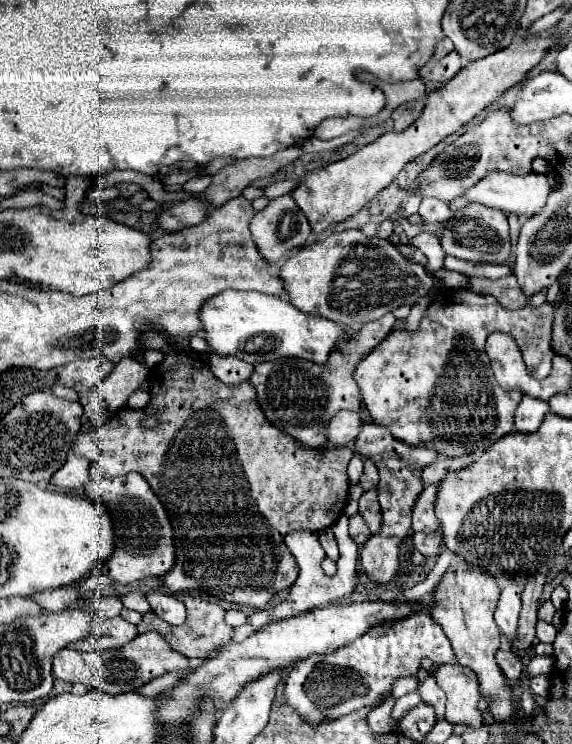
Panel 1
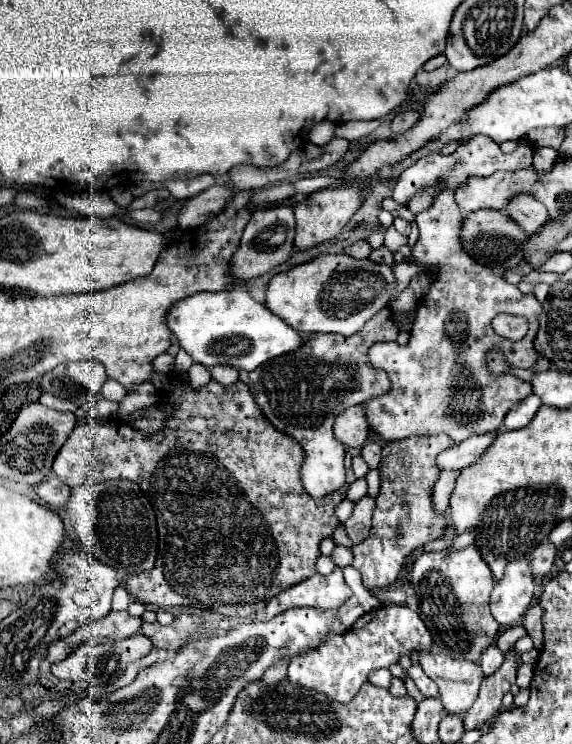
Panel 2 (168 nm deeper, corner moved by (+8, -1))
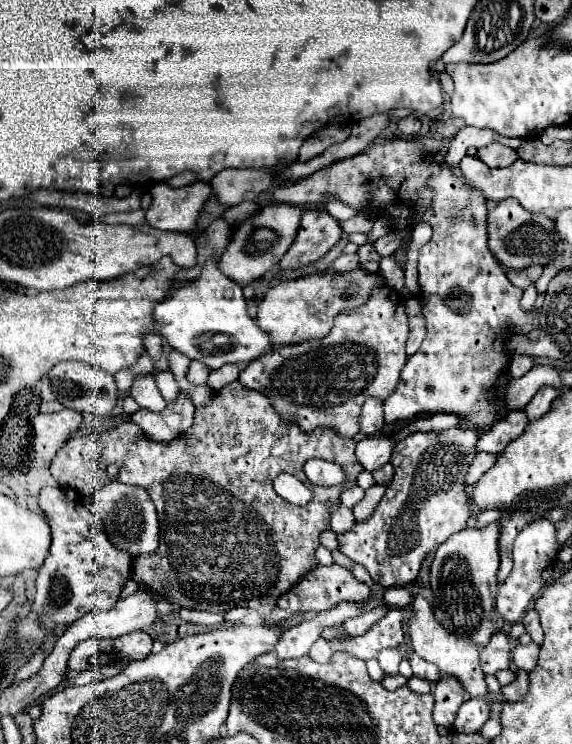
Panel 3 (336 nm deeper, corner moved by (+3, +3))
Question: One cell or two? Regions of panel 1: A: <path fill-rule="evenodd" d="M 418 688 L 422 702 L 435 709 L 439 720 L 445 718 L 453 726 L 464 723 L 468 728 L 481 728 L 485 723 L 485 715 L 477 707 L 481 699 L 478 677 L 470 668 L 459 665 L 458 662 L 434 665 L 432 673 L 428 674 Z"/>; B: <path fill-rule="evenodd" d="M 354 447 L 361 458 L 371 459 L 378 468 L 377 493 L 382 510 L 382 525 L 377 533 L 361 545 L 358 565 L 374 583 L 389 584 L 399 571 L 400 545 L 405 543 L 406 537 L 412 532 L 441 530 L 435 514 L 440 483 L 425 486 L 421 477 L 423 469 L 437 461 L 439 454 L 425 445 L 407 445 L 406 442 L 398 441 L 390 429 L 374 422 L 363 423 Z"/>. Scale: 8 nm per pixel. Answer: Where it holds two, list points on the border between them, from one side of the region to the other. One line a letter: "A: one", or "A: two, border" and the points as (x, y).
A: two, border (432, 673), (445, 696), (445, 717)
B: two, border (425, 486), (413, 504), (411, 515), (411, 529), (413, 531)

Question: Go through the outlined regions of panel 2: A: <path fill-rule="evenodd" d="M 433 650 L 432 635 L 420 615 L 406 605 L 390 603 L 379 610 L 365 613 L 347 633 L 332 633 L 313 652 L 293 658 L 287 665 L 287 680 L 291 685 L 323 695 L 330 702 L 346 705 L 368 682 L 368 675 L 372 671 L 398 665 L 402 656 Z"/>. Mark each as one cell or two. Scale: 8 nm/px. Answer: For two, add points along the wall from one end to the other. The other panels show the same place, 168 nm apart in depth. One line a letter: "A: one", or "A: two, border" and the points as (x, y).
A: one

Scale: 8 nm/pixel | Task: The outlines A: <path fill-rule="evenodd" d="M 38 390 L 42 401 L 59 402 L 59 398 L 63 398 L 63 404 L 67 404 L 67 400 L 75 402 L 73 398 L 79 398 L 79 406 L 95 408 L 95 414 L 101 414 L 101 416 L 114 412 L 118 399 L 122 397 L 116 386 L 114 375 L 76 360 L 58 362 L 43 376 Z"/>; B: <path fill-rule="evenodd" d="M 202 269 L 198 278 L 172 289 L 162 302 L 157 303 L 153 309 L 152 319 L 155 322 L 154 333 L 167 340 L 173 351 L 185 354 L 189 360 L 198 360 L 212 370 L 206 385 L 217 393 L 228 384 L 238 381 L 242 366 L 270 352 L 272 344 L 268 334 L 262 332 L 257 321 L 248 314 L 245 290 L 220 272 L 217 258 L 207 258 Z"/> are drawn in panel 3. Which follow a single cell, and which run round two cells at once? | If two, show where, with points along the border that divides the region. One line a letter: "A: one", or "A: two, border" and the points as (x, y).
A: one
B: two, border (241, 366), (229, 362), (212, 371)

